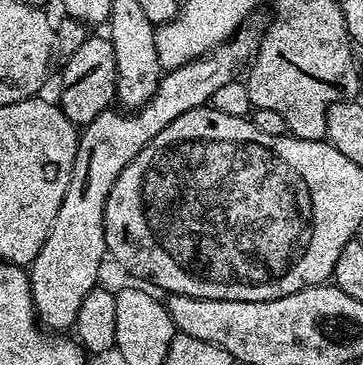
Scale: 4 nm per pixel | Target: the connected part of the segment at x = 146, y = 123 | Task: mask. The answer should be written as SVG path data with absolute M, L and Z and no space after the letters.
M243 26L230 40L206 55L179 69L164 71L153 98L149 98L143 108L128 114L123 110L115 112L116 109L110 107L97 114L93 122L82 125L77 158L73 158L73 174L69 174L69 190L65 190L65 199L61 210L57 210L57 218L53 218L45 246L41 246L37 258L29 266L35 315L44 329L70 329L77 318L77 310L81 310L81 302L85 302L85 294L100 283L99 271L107 256L105 202L109 202L109 190L113 190L113 182L117 182L121 170L125 170L169 122L181 118L181 114L189 110L204 107L220 86L236 79L250 65L256 47L257 32Z

